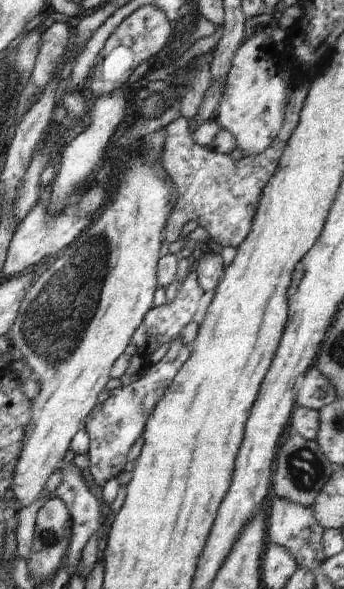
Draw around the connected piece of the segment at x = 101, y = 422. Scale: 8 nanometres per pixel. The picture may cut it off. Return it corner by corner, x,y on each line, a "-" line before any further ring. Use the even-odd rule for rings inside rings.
178,336
170,342
168,352
159,362
145,361
145,373
138,380
111,390
105,402
101,405
97,404
85,418
82,427
90,438
88,470
98,486
103,487
108,480
117,478
118,474
124,470
128,450
142,436
151,410
174,380
178,369
188,360
190,351
181,339
181,336

